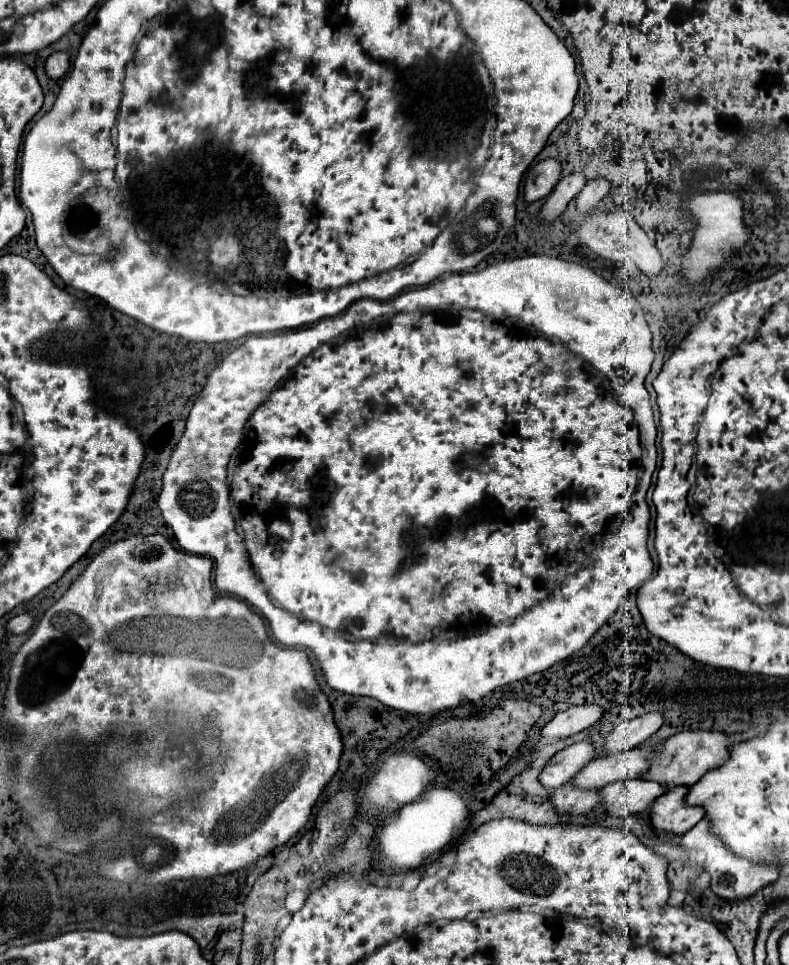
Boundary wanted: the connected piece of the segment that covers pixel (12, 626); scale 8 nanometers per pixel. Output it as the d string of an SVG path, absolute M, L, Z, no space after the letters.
M22 613L22 615L12 617L12 619L8 621L6 629L8 629L10 633L26 633L32 625L34 625L34 617L32 617L30 613Z

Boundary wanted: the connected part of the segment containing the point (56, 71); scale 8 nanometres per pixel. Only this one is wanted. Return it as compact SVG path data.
M64 51L52 53L46 61L46 73L52 79L60 79L62 75L66 75L68 67L70 67L70 61L68 61L68 53L64 53Z

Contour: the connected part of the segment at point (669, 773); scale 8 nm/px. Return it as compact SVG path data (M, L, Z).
M682 731L664 741L664 749L660 749L660 761L648 769L644 779L654 779L670 785L694 785L702 779L704 773L724 765L730 757L734 741L724 731Z

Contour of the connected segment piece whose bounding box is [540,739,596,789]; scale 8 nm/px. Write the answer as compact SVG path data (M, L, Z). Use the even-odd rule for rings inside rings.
M584 739L580 743L574 743L556 753L552 761L548 761L544 773L540 775L540 783L544 783L548 789L556 789L576 777L592 759L596 759L592 741Z

